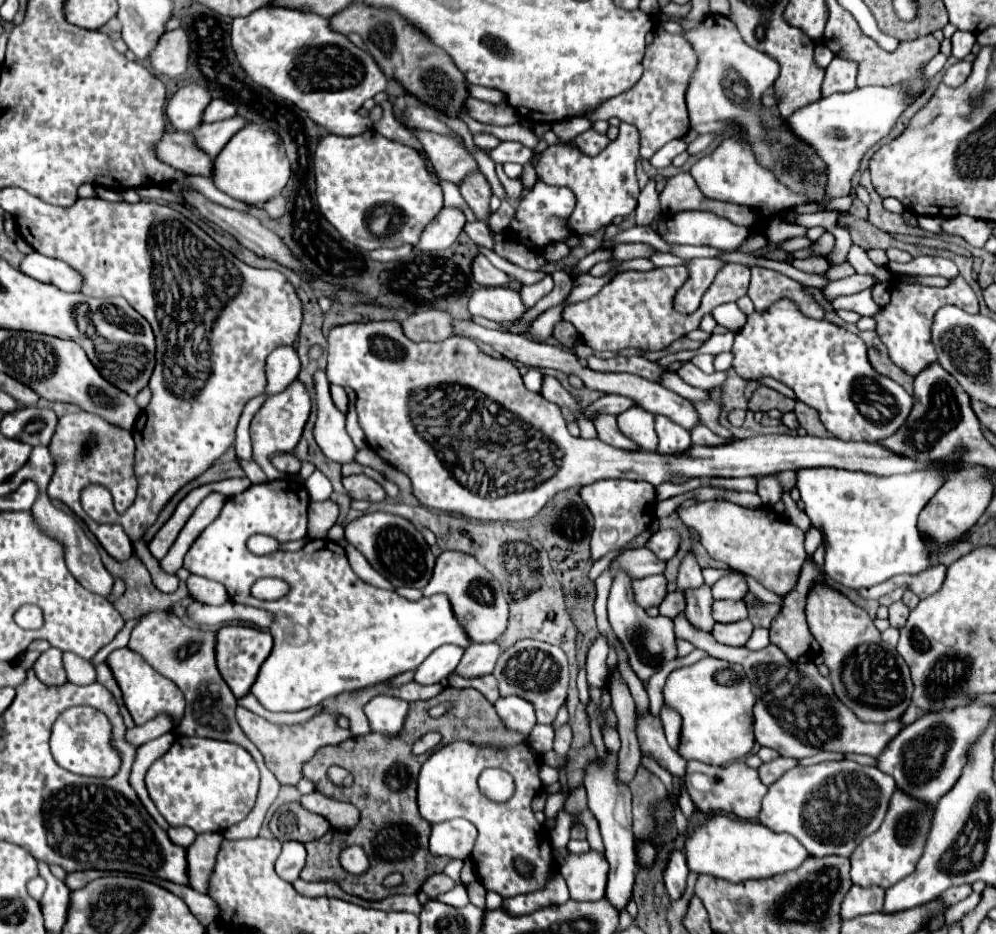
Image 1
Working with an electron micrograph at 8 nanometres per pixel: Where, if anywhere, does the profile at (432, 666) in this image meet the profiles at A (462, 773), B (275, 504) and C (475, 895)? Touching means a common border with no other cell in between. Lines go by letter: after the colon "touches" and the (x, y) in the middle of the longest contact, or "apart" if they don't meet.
A: apart
B: touches (437, 648)
C: apart

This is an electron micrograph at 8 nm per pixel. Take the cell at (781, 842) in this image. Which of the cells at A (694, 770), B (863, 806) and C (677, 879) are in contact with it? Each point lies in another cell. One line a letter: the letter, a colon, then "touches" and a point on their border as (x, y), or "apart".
A: touches (733, 816)
B: touches (786, 833)
C: touches (686, 862)

